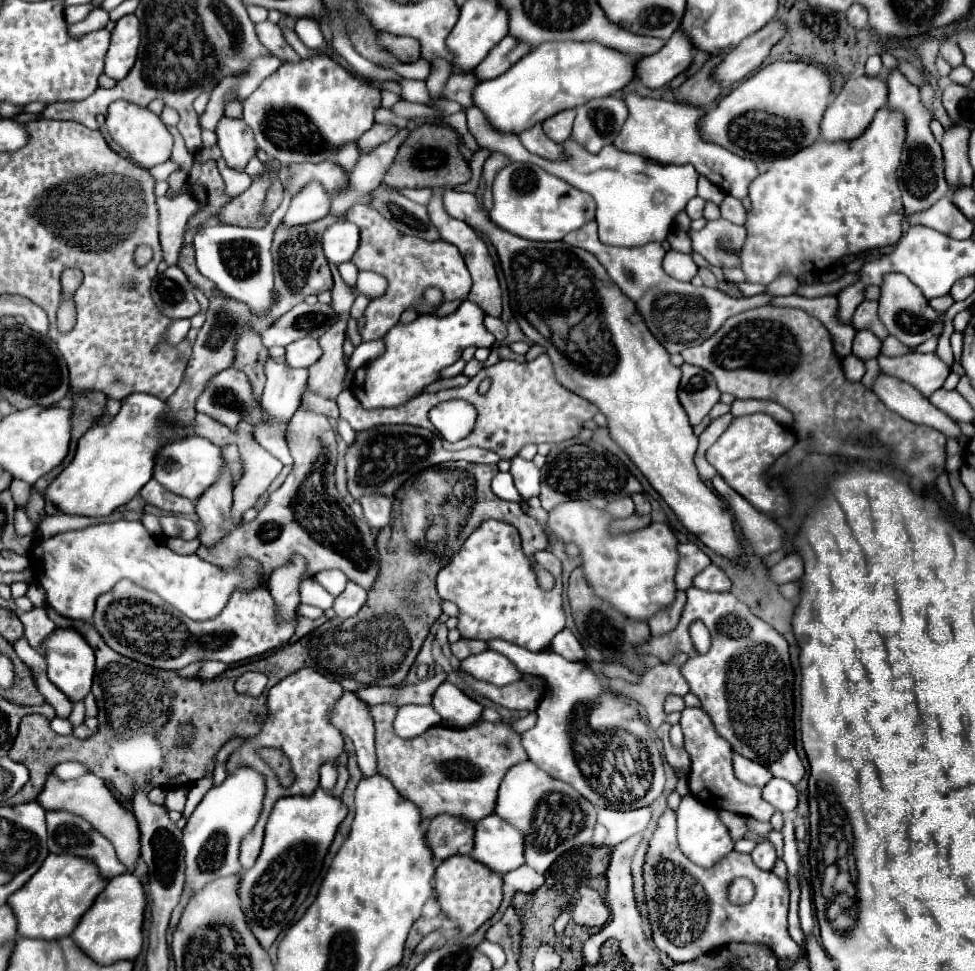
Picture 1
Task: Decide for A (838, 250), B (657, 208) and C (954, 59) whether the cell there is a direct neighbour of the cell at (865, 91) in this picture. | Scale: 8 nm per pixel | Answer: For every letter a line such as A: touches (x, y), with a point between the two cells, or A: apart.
A: touches (857, 135)
B: apart
C: apart

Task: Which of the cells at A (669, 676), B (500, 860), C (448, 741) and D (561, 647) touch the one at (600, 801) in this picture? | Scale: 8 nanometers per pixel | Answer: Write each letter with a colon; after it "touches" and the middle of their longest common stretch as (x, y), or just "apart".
A: touches (614, 693)
B: apart
C: touches (524, 747)
D: touches (566, 658)

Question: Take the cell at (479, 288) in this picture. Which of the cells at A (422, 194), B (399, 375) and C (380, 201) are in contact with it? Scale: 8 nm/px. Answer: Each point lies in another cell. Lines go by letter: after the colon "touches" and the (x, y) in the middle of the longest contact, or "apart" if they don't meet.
A: touches (430, 198)
B: touches (477, 305)
C: touches (432, 222)

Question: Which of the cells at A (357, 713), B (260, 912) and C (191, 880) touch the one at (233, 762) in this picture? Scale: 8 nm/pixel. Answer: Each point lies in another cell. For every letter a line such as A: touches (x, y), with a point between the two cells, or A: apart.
A: touches (327, 716)
B: touches (268, 818)
C: touches (260, 810)

